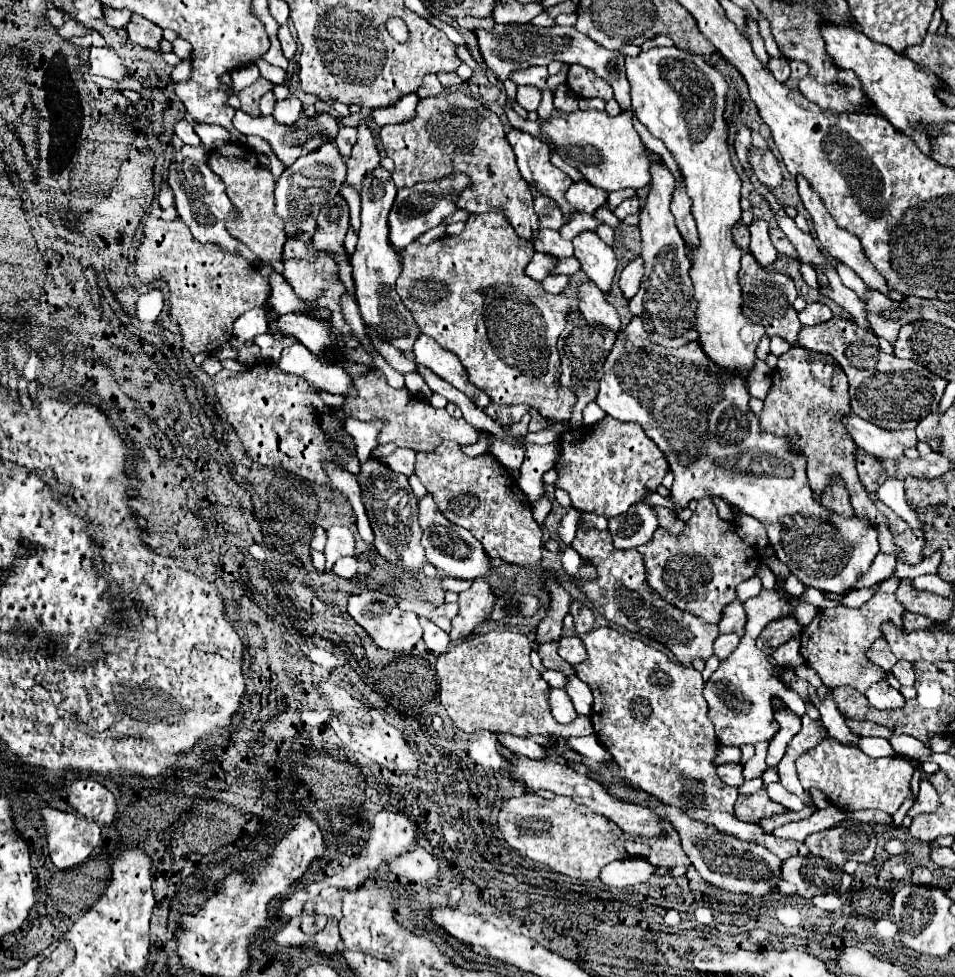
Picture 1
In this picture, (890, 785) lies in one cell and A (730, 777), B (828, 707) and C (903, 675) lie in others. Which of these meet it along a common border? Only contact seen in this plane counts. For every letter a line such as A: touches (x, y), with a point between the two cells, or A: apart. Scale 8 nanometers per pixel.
A: apart
B: touches (843, 743)
C: apart

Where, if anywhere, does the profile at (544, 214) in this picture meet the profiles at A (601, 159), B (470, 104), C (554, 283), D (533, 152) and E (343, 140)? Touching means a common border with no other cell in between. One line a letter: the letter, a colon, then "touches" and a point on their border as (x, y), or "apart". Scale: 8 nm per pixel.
A: apart
B: touches (535, 211)
C: apart
D: touches (553, 201)
E: apart

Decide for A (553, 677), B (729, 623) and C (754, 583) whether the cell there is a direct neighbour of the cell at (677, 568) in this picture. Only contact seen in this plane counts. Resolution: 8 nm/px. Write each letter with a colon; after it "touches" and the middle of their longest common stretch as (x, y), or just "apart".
A: apart
B: touches (722, 610)
C: touches (740, 583)

